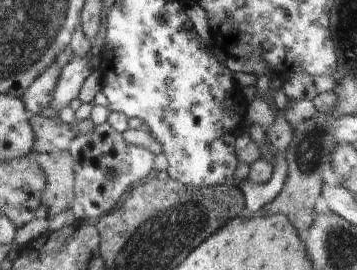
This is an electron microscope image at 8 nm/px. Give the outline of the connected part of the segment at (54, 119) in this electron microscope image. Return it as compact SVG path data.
M30 114L30 125L34 132L34 145L27 157L33 159L46 174L46 185L42 194L42 204L47 207L48 214L56 215L71 208L74 202L74 158L71 156L69 145L80 134L92 131L93 121L82 119L71 123L63 123L59 116L41 116Z

